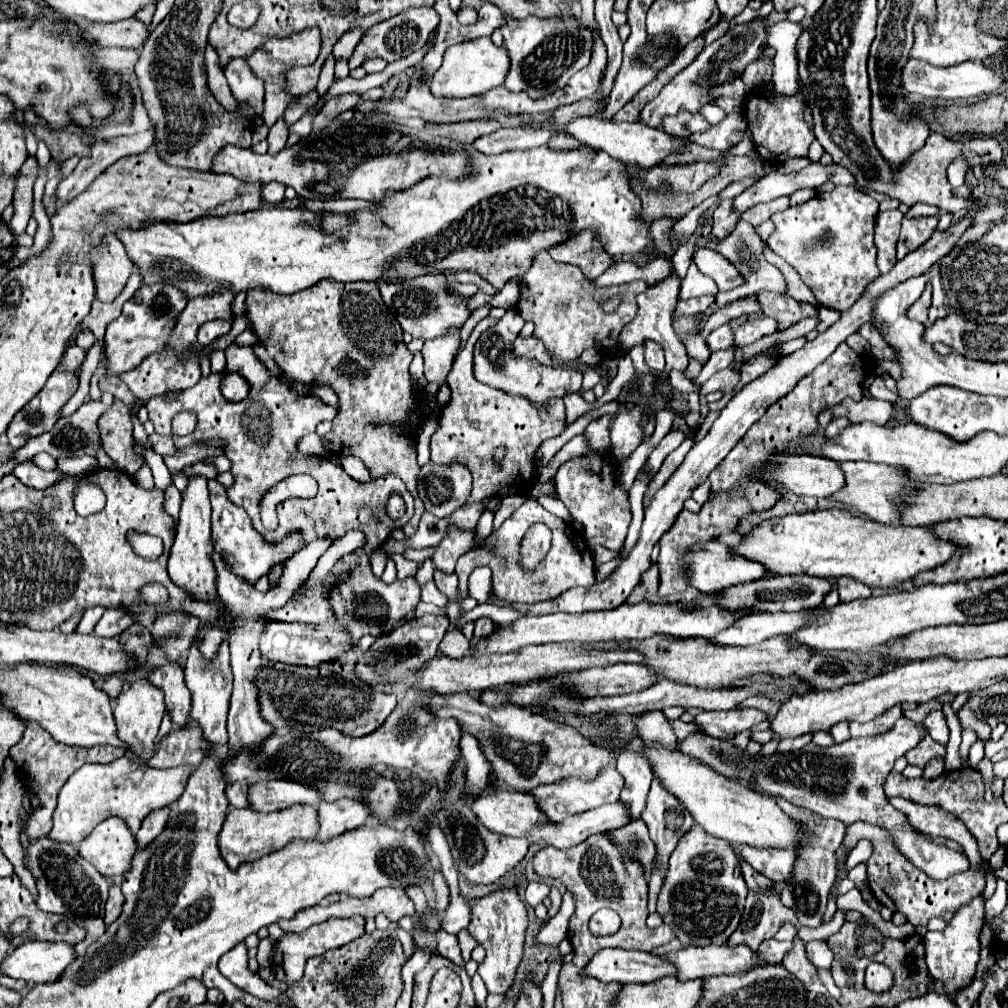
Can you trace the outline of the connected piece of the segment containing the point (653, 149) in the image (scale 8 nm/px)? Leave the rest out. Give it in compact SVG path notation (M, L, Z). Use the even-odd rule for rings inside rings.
M580 116L572 122L568 122L564 126L564 130L560 130L572 138L576 138L580 144L596 148L596 150L604 150L608 152L612 158L624 162L624 164L640 164L644 168L650 168L654 164L658 164L660 160L664 160L666 156L678 152L678 148L682 148L686 144L686 140L678 140L668 136L664 130L658 128L650 128L638 122L614 122L614 120L604 120L600 116Z

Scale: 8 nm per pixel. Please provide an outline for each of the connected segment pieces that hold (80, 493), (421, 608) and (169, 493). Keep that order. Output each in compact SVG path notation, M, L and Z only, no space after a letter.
M86 474L74 476L74 478L78 480L78 484L74 488L74 510L80 516L90 516L90 514L100 512L106 504L102 488L98 484L92 484Z
M420 602L415 609L415 617L420 618L424 615L431 614L434 616L444 616L446 614L446 608L439 608L434 604L426 604L426 602Z
M170 486L170 488L164 492L164 512L166 512L166 514L170 514L176 522L174 533L176 532L178 524L178 510L180 510L181 501L181 493L178 492L174 486Z

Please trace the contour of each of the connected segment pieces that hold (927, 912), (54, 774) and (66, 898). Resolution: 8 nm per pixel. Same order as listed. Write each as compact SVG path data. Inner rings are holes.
M856 822L846 828L846 836L844 836L844 846L848 850L846 856L856 846L856 842L862 838L872 842L872 856L866 862L866 872L868 872L868 884L870 884L874 898L882 906L890 908L892 912L904 914L906 920L914 926L926 926L932 916L950 920L954 916L956 908L960 908L962 904L968 904L986 886L984 872L974 872L974 874L962 872L962 874L950 876L946 880L932 880L926 872L920 872L920 868L916 868L908 858L904 858L896 850L896 846L892 844L892 840L888 836L888 830L864 822ZM880 894L884 894L884 896L880 896Z
M28 722L20 742L10 748L10 756L14 758L20 774L28 780L28 788L32 788L32 792L40 800L40 808L30 812L26 834L32 840L38 840L40 836L48 834L48 830L52 828L52 812L56 808L58 790L64 786L68 776L72 776L82 764L86 764L86 762L112 762L124 754L126 754L124 748L112 748L112 746L96 746L96 748L66 746L66 744L52 740L52 736L48 736L48 732L44 732L44 728L40 728L40 724Z
M40 838L30 848L30 862L26 864L38 882L38 908L44 912L56 912L68 920L78 922L86 930L86 938L74 944L76 956L84 956L86 948L96 942L106 930L104 926L104 904L108 898L108 882L100 872L86 860L82 860L72 844L54 842Z

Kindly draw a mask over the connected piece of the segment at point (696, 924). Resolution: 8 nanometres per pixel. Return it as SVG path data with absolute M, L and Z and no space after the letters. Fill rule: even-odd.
M698 824L678 842L670 856L666 882L658 898L658 914L684 946L722 946L736 930L748 888L740 872L740 860L726 840L708 836Z

